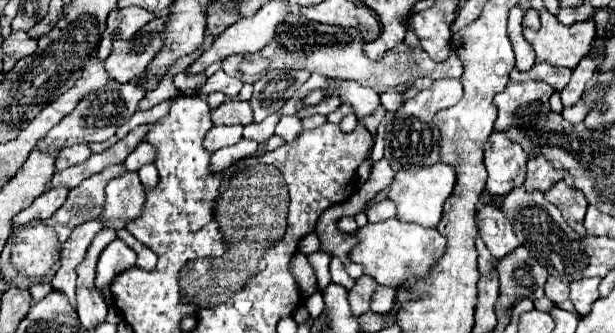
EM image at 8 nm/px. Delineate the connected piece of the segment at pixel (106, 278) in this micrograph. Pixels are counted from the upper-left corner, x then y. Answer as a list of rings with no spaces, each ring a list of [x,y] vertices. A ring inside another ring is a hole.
[[[112,240],[100,260],[98,260],[98,268],[96,268],[96,288],[98,292],[104,296],[104,288],[110,286],[114,282],[114,278],[118,274],[122,274],[128,268],[136,266],[136,252],[132,248],[128,248],[122,240]]]

